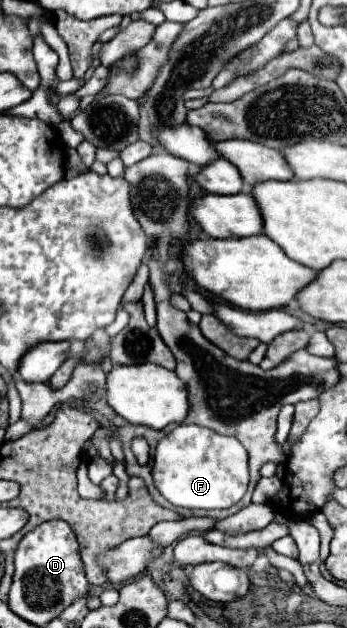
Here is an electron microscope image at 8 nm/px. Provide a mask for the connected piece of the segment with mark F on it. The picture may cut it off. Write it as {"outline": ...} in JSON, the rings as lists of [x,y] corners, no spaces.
{"outline":[[[181,424],[159,442],[155,450],[153,480],[173,506],[203,510],[229,508],[237,504],[247,490],[247,452],[231,436],[219,436],[203,426]]]}

